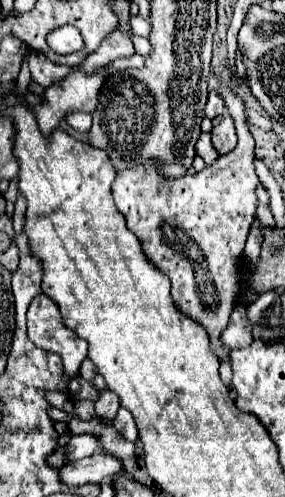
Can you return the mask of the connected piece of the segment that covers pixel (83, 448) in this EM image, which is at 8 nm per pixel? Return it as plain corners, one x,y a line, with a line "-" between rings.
78,434
78,436
72,436
70,442
66,444
64,456
68,462
76,462
86,456
92,456
94,450
98,450
96,438
92,434

